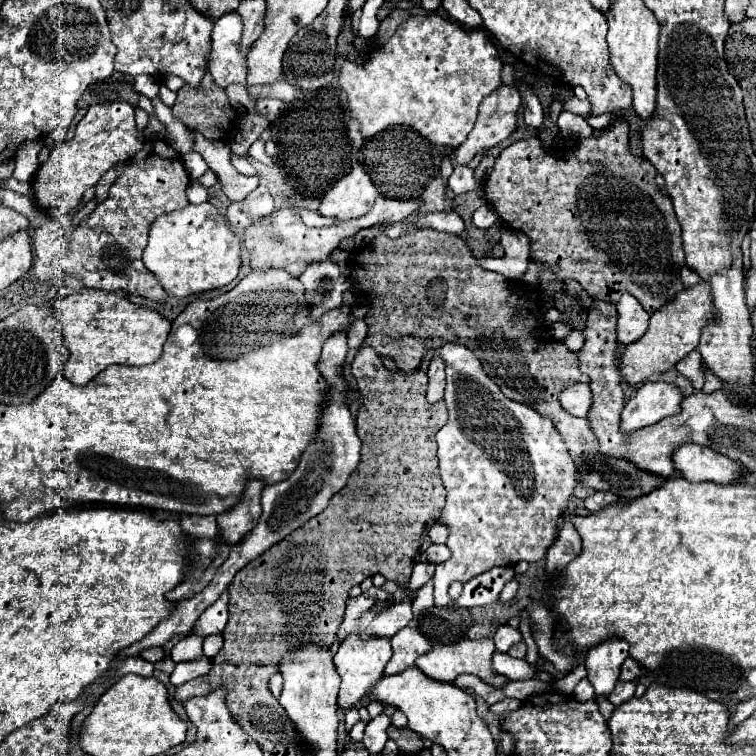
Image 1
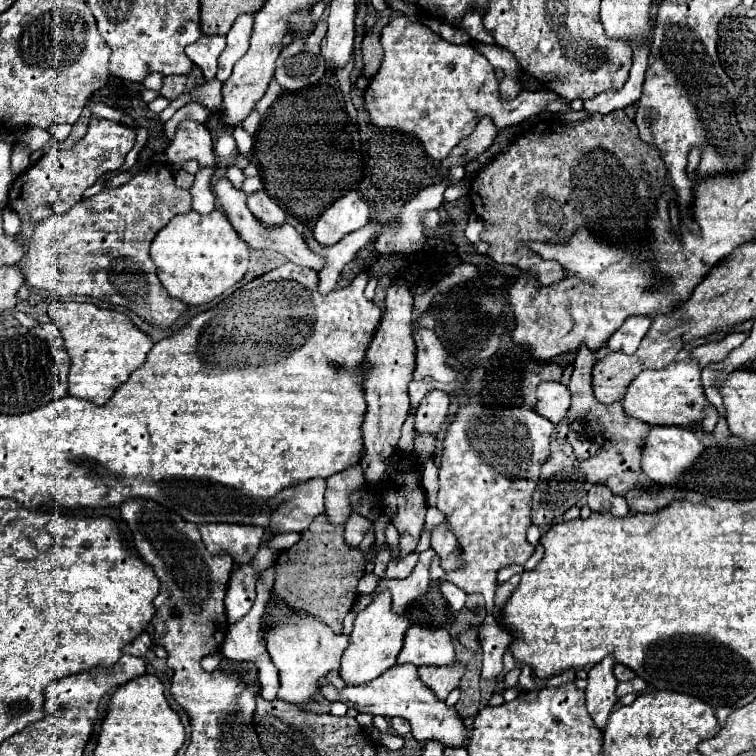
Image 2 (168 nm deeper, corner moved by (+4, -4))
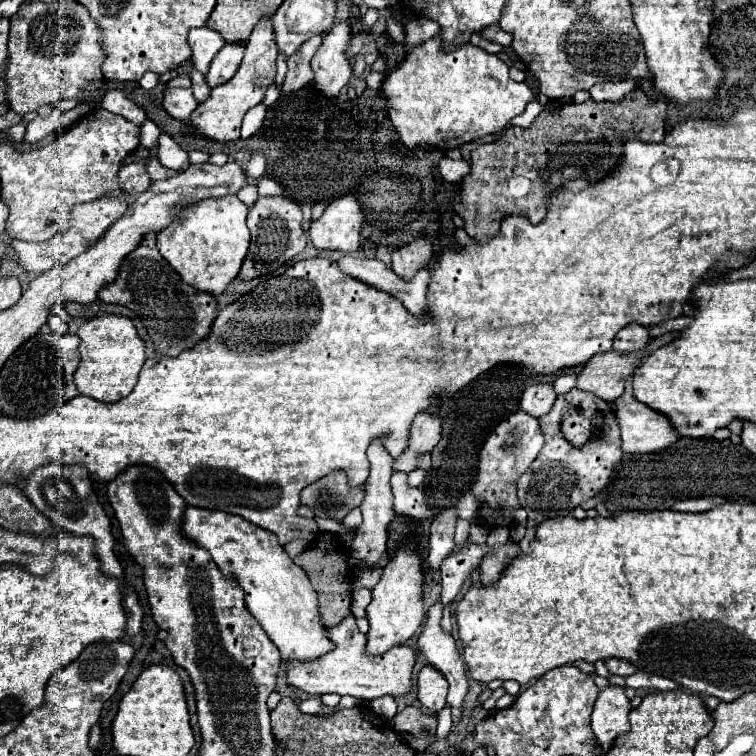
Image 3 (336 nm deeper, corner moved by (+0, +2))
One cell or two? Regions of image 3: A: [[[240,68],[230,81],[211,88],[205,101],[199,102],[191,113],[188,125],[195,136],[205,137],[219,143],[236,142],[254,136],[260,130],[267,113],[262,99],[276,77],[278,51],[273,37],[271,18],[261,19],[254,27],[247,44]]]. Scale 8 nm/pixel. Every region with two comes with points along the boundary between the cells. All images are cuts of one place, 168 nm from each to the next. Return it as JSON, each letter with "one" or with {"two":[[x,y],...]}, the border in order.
{"A":{"two":[[260,103],[255,104],[245,113],[240,123],[240,138]]}}

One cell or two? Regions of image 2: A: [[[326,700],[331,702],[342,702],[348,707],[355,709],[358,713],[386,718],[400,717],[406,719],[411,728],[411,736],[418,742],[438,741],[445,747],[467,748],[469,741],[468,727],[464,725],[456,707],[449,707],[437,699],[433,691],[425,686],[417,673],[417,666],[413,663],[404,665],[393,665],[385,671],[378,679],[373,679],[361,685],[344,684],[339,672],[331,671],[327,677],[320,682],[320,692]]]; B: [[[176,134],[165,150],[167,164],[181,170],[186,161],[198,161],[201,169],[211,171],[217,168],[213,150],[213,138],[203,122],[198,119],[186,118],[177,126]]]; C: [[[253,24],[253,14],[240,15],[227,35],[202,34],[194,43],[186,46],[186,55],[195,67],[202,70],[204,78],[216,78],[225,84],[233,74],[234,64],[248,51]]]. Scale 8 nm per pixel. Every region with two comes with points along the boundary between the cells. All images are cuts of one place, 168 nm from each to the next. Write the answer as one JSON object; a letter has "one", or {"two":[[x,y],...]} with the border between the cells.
{"A":"one","B":"one","C":{"two":[[226,35],[225,47],[219,55],[215,77]]}}

